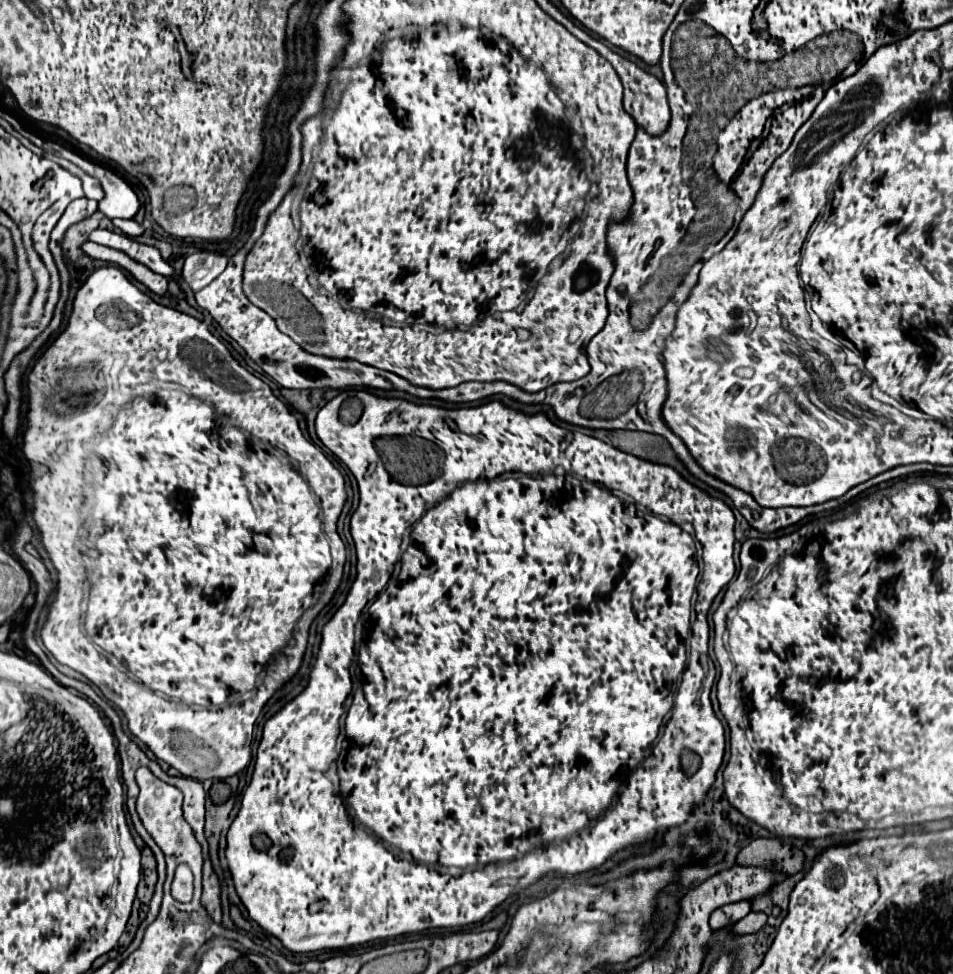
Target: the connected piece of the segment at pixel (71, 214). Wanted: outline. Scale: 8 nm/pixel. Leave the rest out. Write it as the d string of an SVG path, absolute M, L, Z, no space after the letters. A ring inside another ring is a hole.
M78 198L78 200L70 202L68 208L66 208L66 212L62 214L62 218L58 220L58 224L54 226L54 230L52 230L52 234L50 234L50 252L52 252L54 262L56 262L56 266L58 266L58 272L60 272L62 294L68 294L68 278L70 278L70 276L68 276L68 270L66 270L66 264L64 264L64 260L62 260L62 248L60 248L60 242L62 242L62 238L64 238L64 232L66 232L72 224L76 224L76 222L80 222L80 220L92 216L96 210L98 210L98 204L96 204L94 200L88 200L88 198Z

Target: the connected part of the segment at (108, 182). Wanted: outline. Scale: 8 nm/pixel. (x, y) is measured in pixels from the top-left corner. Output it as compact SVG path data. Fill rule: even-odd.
M82 154L78 158L76 155L74 158L70 156L68 160L84 168L90 176L99 179L105 193L104 200L100 202L100 212L104 212L108 218L124 218L124 220L132 220L138 214L140 210L138 196L120 176L114 176L114 172L106 170L104 166L96 164Z

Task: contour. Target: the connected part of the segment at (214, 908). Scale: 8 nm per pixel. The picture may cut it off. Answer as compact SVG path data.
M210 858L204 860L204 892L202 892L202 904L208 910L208 914L220 922L222 920L222 904L220 904L220 880L216 872L212 870Z

